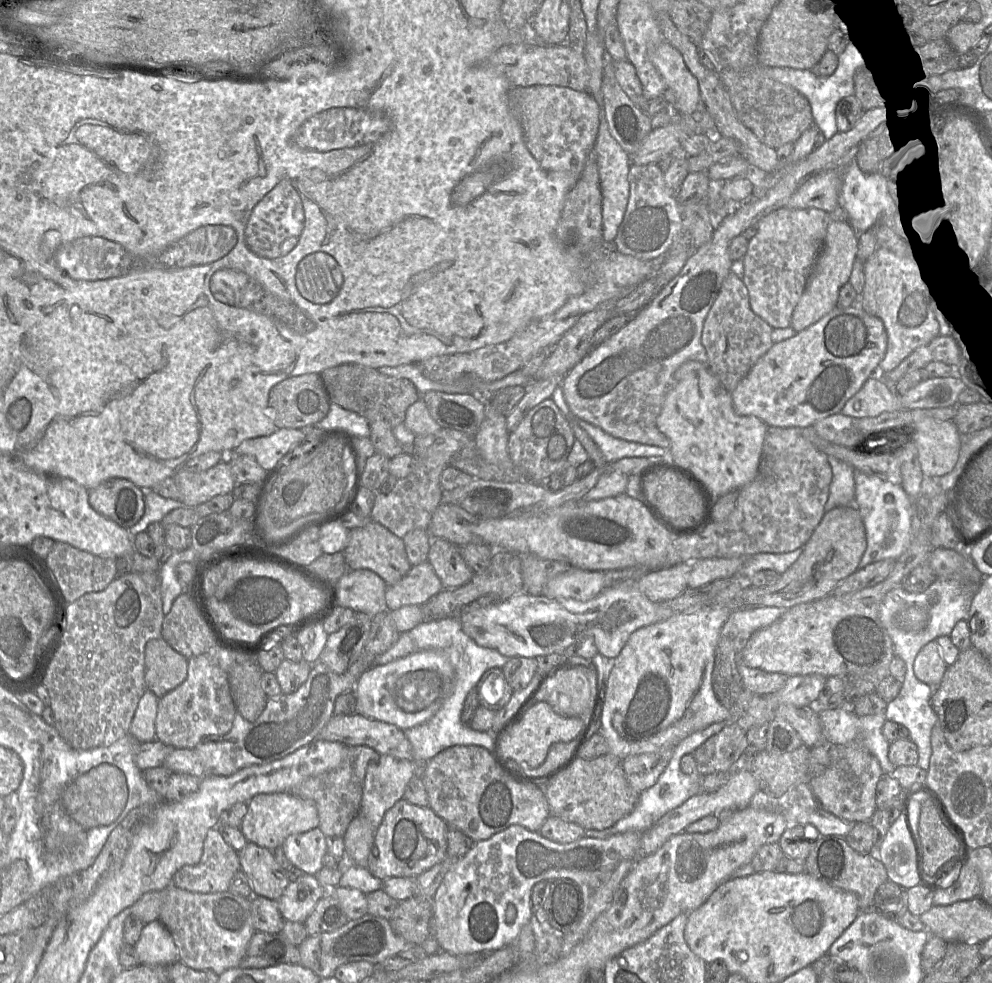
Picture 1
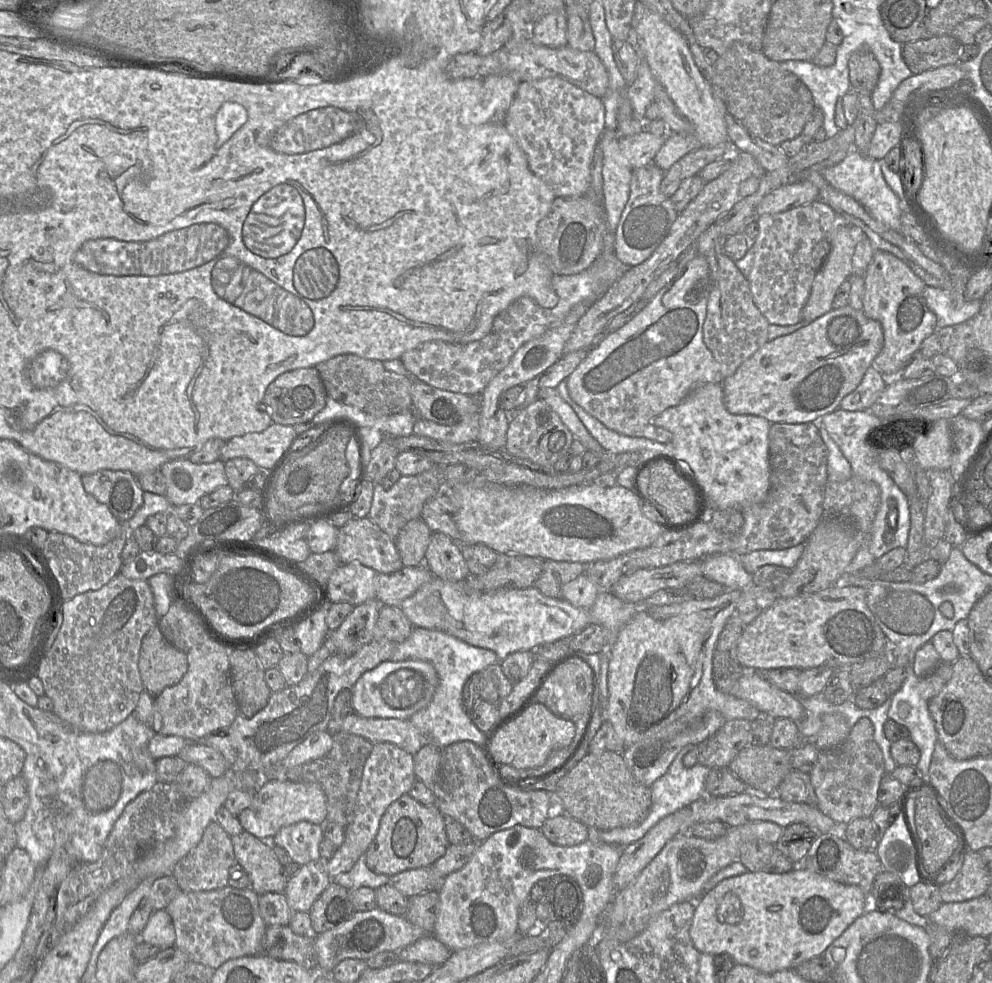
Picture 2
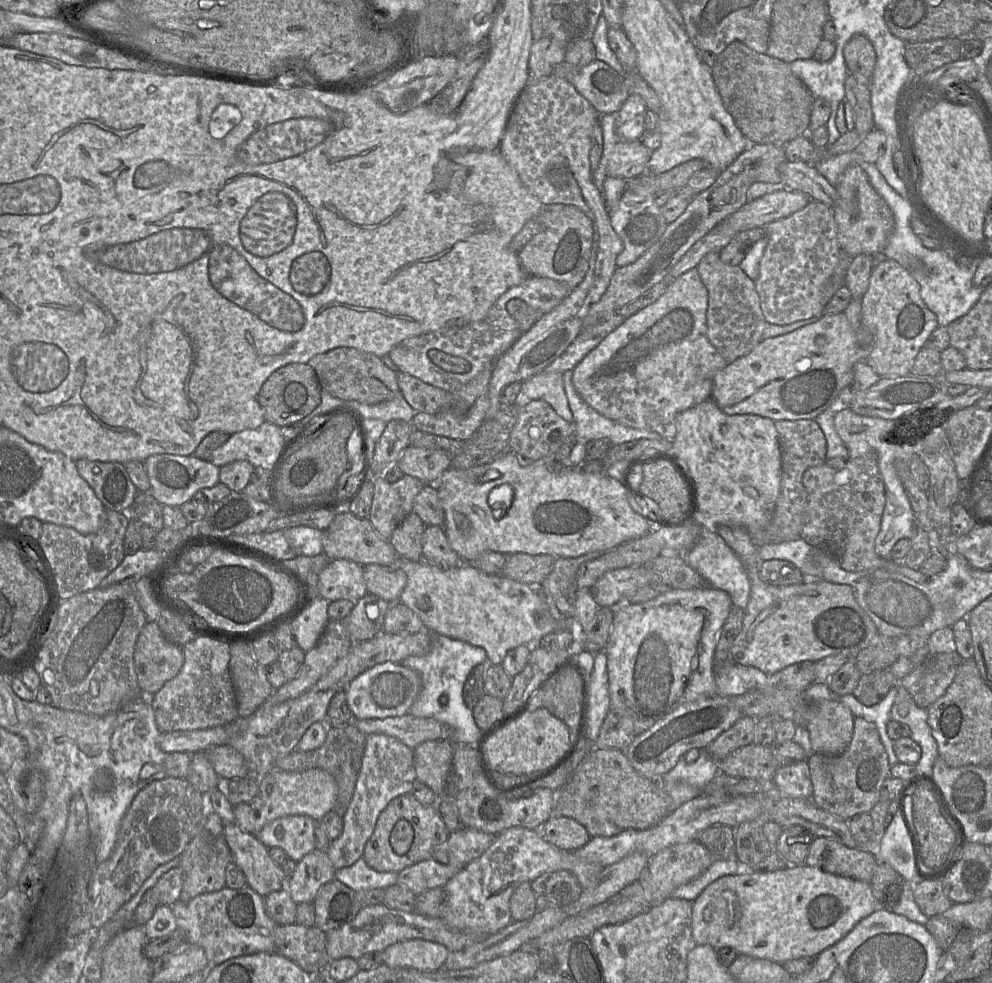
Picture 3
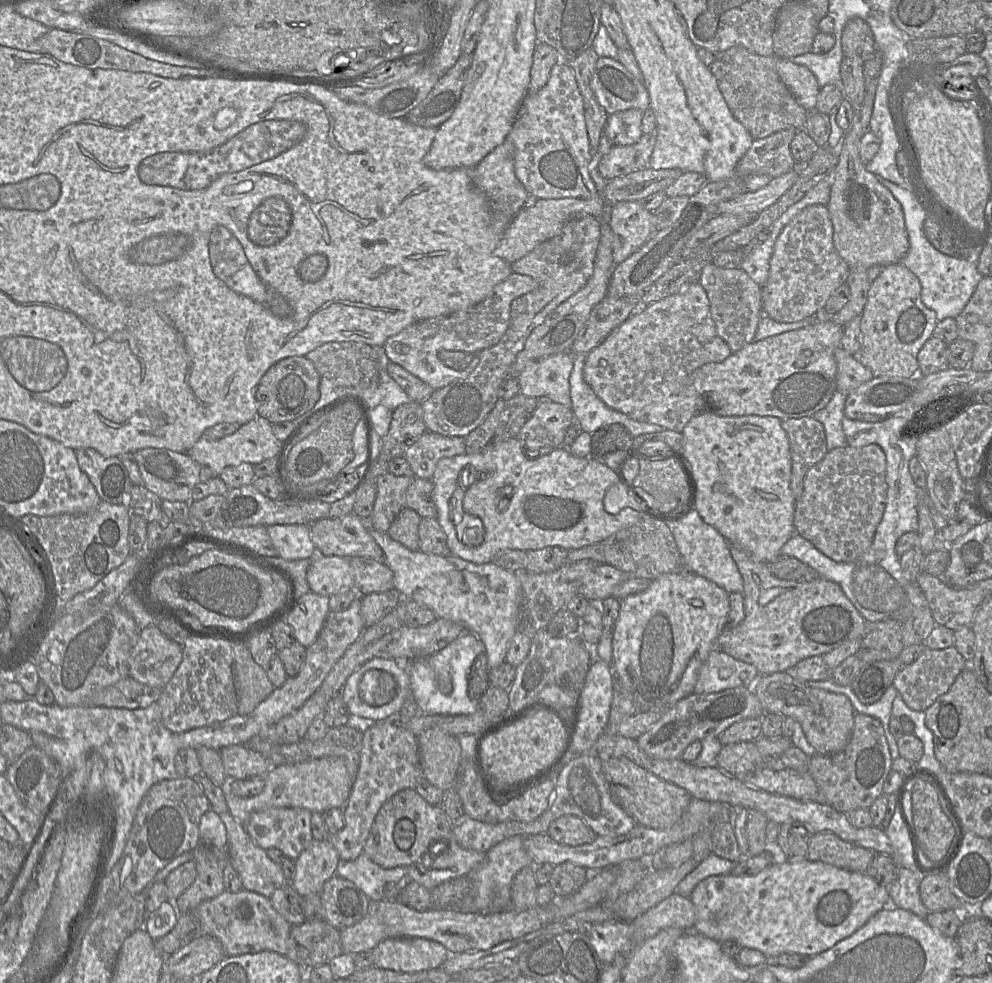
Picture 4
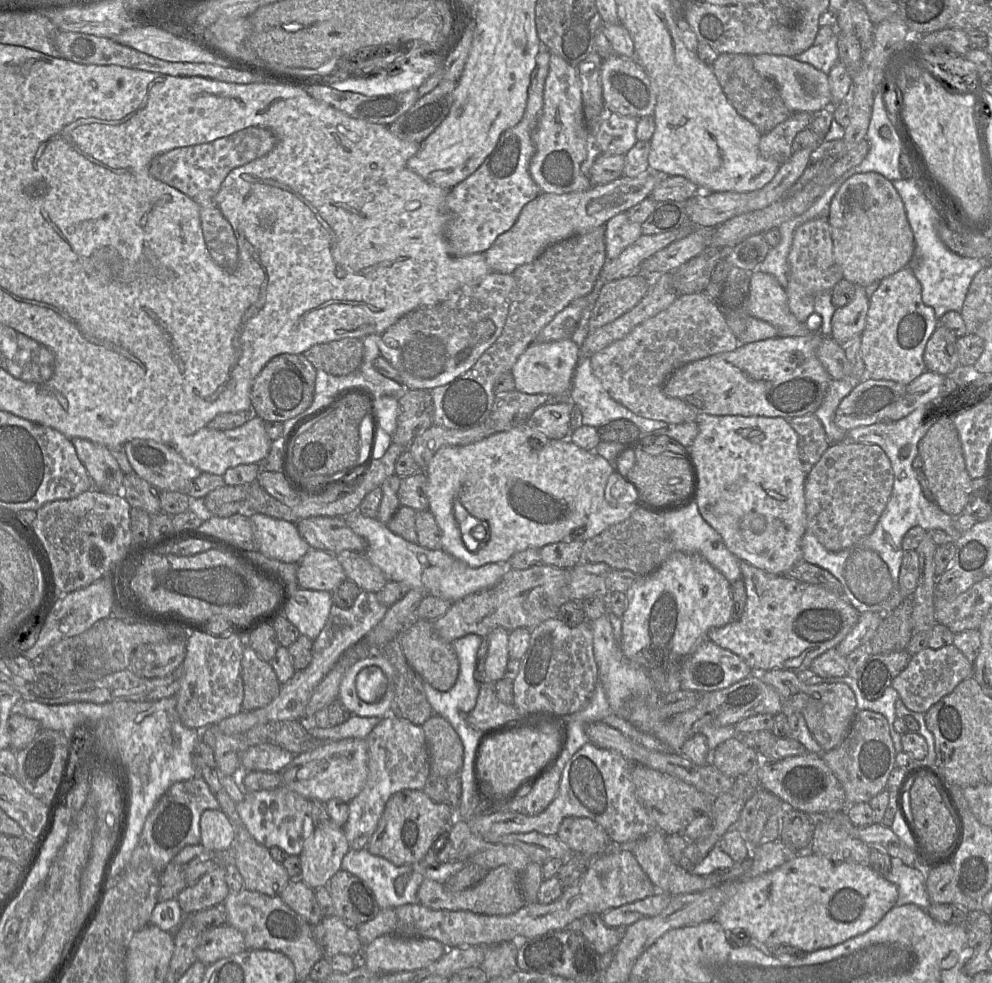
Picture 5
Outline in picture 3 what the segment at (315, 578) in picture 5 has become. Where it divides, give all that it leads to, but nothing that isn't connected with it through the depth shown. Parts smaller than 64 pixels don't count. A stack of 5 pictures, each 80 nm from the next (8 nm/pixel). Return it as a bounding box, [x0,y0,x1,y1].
[317,561,366,603]

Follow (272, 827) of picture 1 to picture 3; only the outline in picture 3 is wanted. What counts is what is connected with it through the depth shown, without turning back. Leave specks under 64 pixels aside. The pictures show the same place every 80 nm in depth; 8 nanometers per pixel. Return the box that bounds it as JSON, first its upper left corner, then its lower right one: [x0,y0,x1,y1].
[233,768,338,834]

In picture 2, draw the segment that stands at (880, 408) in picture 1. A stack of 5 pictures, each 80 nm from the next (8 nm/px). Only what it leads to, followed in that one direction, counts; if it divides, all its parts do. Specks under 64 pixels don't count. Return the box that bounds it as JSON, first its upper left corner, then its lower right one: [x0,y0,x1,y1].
[840,366,888,411]

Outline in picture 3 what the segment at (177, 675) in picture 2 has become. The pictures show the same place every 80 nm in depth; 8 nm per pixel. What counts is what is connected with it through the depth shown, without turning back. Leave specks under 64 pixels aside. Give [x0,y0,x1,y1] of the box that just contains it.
[133,622,183,695]

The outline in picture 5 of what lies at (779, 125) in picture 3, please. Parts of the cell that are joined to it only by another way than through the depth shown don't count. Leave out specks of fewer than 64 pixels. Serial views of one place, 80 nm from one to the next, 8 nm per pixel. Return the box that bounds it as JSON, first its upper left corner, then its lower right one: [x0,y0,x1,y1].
[711,53,792,134]

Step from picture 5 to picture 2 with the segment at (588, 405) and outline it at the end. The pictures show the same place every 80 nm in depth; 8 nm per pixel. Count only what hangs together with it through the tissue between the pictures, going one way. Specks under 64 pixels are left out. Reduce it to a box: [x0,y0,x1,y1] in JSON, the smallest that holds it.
[557,379,673,457]

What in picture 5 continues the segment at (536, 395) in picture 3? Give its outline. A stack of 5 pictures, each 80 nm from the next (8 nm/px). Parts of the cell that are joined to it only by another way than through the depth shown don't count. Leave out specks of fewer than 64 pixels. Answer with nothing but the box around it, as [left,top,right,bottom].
[511,338,581,400]

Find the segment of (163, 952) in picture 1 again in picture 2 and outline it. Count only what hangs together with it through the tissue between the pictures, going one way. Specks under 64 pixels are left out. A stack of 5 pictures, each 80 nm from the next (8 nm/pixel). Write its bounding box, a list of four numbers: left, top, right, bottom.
[139,909,175,950]

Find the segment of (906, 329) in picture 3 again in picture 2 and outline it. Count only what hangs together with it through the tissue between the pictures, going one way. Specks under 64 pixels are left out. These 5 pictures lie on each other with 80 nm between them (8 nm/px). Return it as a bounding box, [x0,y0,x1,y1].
[863,251,936,378]

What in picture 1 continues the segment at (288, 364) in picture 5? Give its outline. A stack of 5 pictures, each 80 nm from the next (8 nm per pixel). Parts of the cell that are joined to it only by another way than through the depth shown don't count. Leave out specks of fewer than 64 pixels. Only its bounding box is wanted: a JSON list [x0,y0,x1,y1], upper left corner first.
[265,373,330,429]

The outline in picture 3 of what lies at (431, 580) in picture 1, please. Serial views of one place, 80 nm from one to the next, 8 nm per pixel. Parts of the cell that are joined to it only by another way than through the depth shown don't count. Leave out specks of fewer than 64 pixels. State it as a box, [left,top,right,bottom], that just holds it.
[363,565,407,603]

